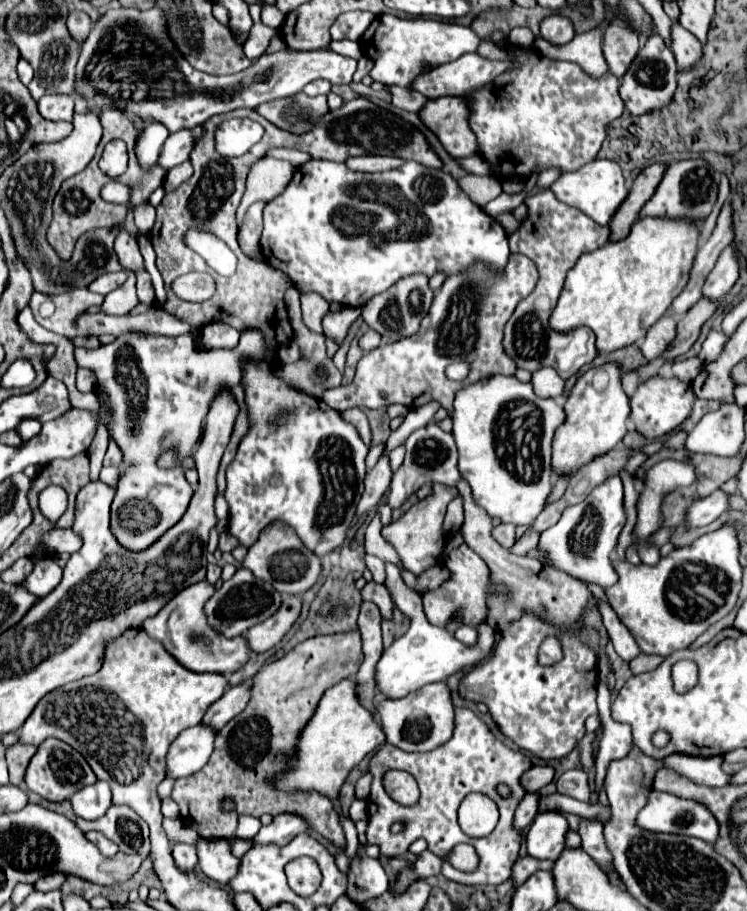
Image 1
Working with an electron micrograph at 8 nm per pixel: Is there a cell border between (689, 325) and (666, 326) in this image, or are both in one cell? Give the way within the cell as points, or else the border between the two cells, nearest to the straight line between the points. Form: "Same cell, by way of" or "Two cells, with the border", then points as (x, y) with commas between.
Two cells, with the border (663, 357), (664, 352), (668, 348), (670, 348), (671, 343), (674, 342), (674, 340), (677, 338), (678, 318)

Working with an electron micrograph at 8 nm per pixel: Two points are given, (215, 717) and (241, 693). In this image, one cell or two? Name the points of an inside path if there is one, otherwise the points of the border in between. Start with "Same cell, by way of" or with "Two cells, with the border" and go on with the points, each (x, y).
Same cell, by way of (219, 717)

